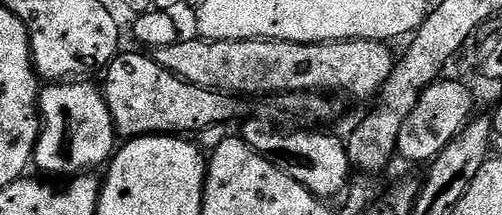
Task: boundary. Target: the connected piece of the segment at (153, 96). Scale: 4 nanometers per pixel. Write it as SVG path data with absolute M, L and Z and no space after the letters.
M117 53L113 58L103 75L104 82L102 81L104 99L110 108L110 116L114 120L116 133L121 139L131 140L145 136L196 136L192 134L198 133L199 130L208 130L211 126L220 126L223 122L232 122L235 118L243 119L249 113L248 106L244 103L247 101L239 97L219 94L217 90L198 88L186 80L176 78L169 70L159 66L155 57L147 53L144 53L145 55L124 53Z

